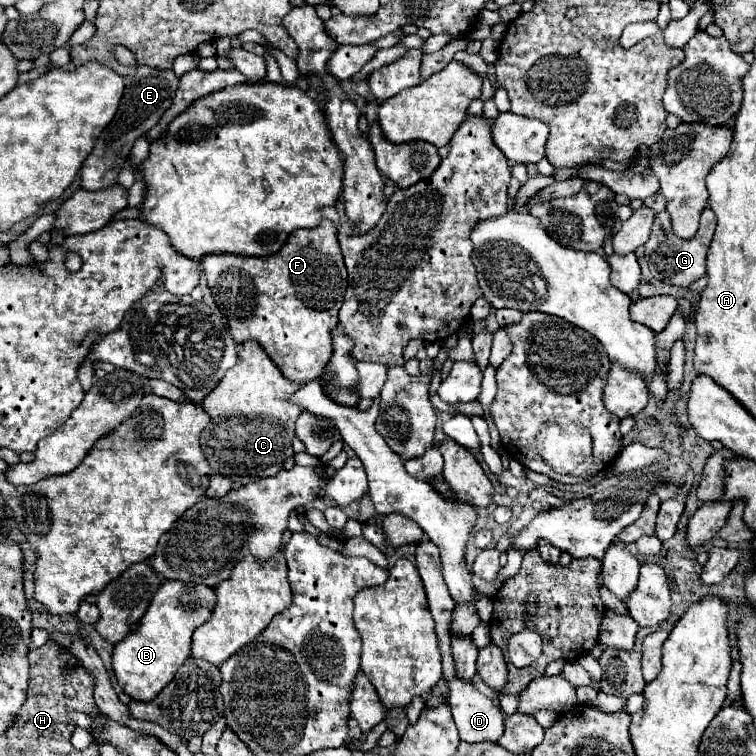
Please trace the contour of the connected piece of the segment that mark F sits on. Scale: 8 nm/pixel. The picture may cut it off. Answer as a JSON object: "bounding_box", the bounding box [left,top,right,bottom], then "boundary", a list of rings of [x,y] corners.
{"bounding_box":[201,220,347,382],"boundary":[[[323,220],[317,228],[295,230],[289,242],[273,256],[249,258],[231,254],[213,254],[201,260],[207,284],[213,292],[215,304],[227,316],[229,330],[237,342],[257,340],[283,376],[291,382],[309,382],[323,374],[327,360],[331,360],[331,328],[337,324],[337,312],[343,304],[347,288],[347,270],[337,242],[337,228],[331,220]]]}

